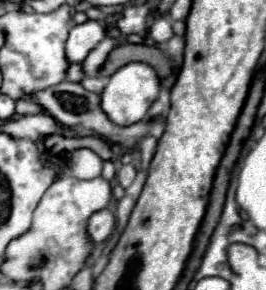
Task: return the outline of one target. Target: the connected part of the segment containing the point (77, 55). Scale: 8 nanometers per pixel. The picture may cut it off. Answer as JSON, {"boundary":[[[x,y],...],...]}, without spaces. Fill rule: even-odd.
{"boundary":[[[87,20],[83,24],[75,24],[69,30],[67,38],[67,60],[69,62],[83,62],[87,54],[107,36],[107,26],[101,20]]]}

